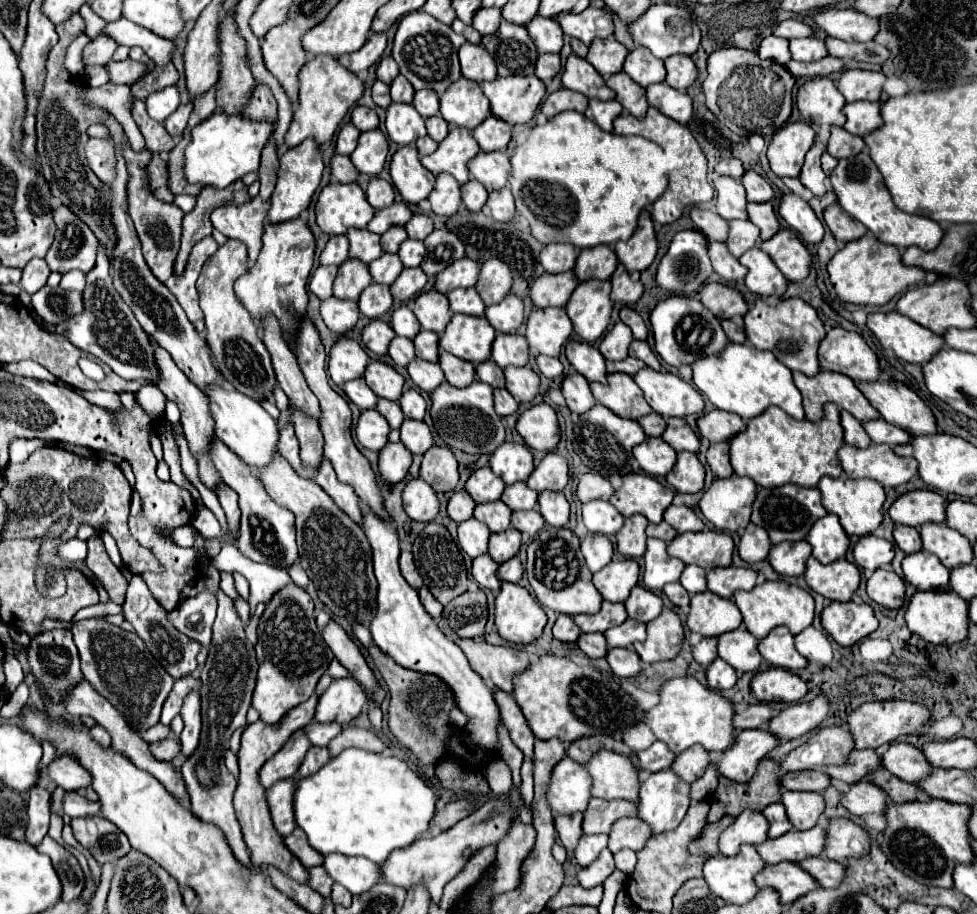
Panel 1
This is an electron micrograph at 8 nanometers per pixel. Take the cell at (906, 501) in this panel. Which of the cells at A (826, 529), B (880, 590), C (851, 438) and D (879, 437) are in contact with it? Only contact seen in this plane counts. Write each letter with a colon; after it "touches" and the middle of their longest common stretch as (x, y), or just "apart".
A: apart
B: apart
C: apart
D: apart

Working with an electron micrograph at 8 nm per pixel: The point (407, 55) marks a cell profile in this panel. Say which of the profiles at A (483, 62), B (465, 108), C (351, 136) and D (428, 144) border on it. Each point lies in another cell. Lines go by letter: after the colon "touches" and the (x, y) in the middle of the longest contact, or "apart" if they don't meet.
A: touches (458, 59)
B: touches (449, 86)
C: apart
D: apart

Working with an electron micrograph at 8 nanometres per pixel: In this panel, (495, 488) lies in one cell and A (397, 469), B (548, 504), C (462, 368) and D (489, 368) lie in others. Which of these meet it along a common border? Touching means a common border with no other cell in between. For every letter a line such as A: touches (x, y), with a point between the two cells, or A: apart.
A: apart
B: apart
C: apart
D: apart

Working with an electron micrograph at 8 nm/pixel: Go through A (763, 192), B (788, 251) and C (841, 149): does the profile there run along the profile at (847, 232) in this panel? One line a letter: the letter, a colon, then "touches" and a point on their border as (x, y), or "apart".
A: apart
B: apart
C: apart

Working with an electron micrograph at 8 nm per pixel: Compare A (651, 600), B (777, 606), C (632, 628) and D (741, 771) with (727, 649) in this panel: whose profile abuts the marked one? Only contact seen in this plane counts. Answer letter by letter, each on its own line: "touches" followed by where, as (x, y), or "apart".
A: apart
B: touches (750, 633)
C: apart
D: apart

